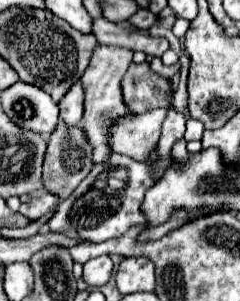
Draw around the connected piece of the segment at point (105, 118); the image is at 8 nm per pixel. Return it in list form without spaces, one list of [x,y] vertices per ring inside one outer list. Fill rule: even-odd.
[[[96,45],[90,65],[82,75],[82,87],[84,87],[84,119],[82,119],[82,131],[86,133],[86,139],[92,147],[92,161],[96,163],[104,163],[114,151],[108,143],[108,127],[112,127],[112,123],[116,119],[120,119],[120,115],[134,115],[132,111],[128,111],[128,105],[124,103],[122,91],[120,91],[120,79],[124,77],[124,71],[128,71],[130,63],[132,63],[132,49],[126,47],[114,47],[114,45]]]

